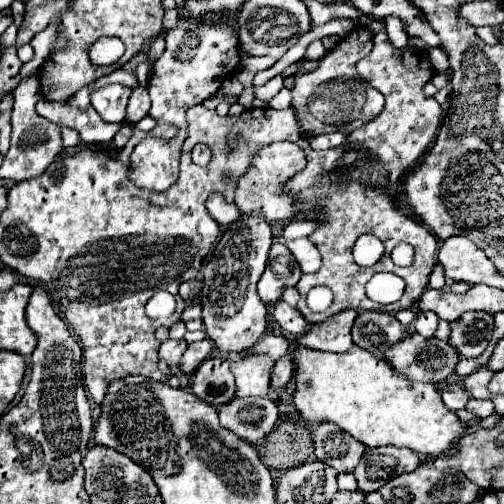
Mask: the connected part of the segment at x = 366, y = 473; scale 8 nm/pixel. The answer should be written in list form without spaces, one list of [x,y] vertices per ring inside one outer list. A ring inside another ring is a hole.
[[[378,446],[364,452],[360,464],[352,470],[352,474],[356,476],[358,490],[368,494],[380,490],[388,480],[404,472],[412,472],[418,466],[420,458],[416,452],[396,446]]]

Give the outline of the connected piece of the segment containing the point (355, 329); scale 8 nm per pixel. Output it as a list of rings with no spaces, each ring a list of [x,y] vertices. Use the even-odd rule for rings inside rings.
[[[362,310],[352,326],[352,340],[356,346],[378,356],[386,348],[398,344],[404,338],[404,326],[386,312],[366,312]]]

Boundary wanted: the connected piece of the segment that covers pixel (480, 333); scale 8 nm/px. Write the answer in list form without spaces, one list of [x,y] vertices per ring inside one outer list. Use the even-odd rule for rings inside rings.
[[[466,312],[450,322],[450,346],[456,348],[460,358],[480,356],[492,338],[494,316],[488,312]]]

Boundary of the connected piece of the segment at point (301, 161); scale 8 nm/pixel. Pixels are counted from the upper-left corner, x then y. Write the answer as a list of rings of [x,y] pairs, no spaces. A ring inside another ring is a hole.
[[[276,142],[266,146],[264,150],[260,150],[254,160],[252,160],[252,168],[246,176],[240,178],[238,182],[238,192],[236,192],[236,200],[234,204],[242,210],[242,212],[258,212],[264,214],[266,220],[288,220],[296,214],[302,212],[302,208],[296,206],[296,202],[286,196],[286,188],[284,184],[306,166],[306,156],[302,152],[302,148],[294,142]]]

